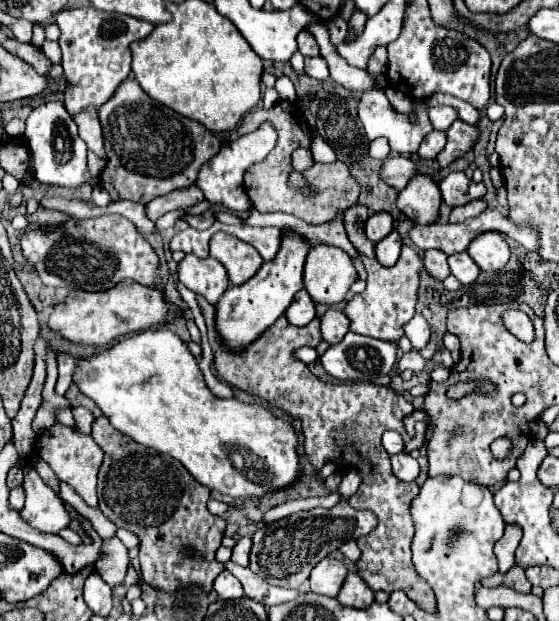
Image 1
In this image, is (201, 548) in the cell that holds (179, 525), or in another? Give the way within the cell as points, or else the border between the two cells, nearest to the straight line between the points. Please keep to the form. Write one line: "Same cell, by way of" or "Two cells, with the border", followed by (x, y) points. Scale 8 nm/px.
Same cell, by way of (185, 541)

